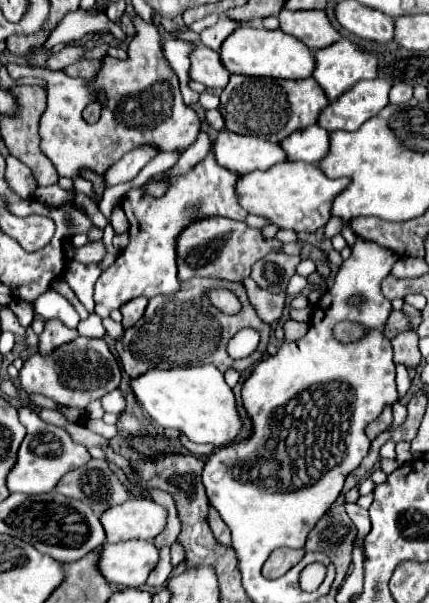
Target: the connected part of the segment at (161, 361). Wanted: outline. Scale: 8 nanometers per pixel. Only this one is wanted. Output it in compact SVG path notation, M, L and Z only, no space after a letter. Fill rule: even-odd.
M192 278L180 284L180 290L174 294L162 294L148 302L144 316L130 328L124 330L122 338L116 340L116 352L120 362L130 378L136 378L152 368L176 368L176 366L200 366L200 364L214 364L220 372L236 370L242 372L256 364L262 354L266 352L270 338L270 326L264 324L254 308L250 306L244 286L240 282L226 282L226 280L208 280L208 278ZM226 288L234 292L242 304L242 310L236 316L224 314L210 304L206 296L210 290ZM242 328L254 328L260 334L260 344L248 358L234 360L228 356L226 346L228 340Z

